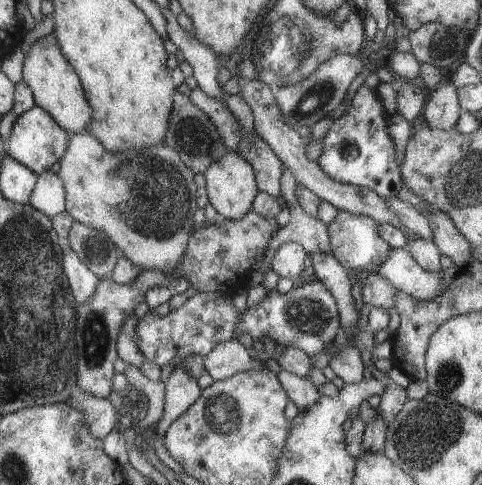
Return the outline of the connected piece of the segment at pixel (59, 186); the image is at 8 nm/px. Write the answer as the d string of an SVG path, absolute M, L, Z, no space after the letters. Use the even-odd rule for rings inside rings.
M46 171L39 175L39 182L29 204L53 217L67 209L66 197L66 185L60 174Z

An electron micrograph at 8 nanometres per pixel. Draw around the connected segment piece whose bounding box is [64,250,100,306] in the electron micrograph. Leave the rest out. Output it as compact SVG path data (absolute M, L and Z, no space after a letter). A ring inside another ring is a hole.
M73 250L65 252L65 273L69 278L69 287L76 298L76 305L85 304L95 296L99 286L99 276L89 269Z

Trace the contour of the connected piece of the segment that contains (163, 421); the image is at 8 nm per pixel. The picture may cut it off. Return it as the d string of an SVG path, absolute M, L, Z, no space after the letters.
M177 361L169 378L164 384L164 406L159 422L157 422L154 432L158 438L163 438L171 422L181 414L201 393L196 379L188 376L183 362Z

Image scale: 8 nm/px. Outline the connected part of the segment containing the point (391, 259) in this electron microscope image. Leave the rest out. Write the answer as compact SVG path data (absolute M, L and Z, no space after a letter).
M405 246L389 247L387 258L379 264L375 273L387 280L396 291L403 292L422 303L436 298L443 282L440 279L441 273L431 274L418 266Z

